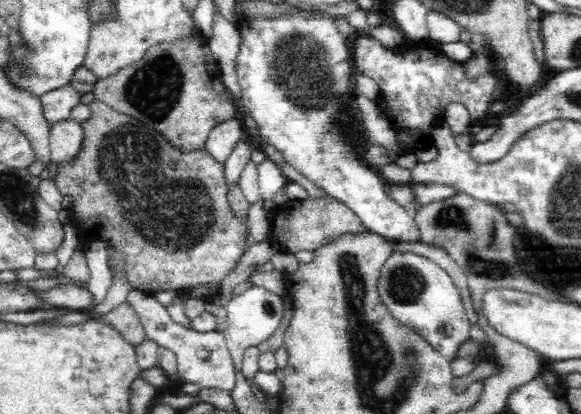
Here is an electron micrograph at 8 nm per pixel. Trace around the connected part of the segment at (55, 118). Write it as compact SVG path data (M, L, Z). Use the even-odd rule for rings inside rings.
M66 85L65 87L55 88L40 97L43 104L43 113L49 125L56 124L60 120L70 118L70 113L75 106L81 104L80 99L83 93Z

